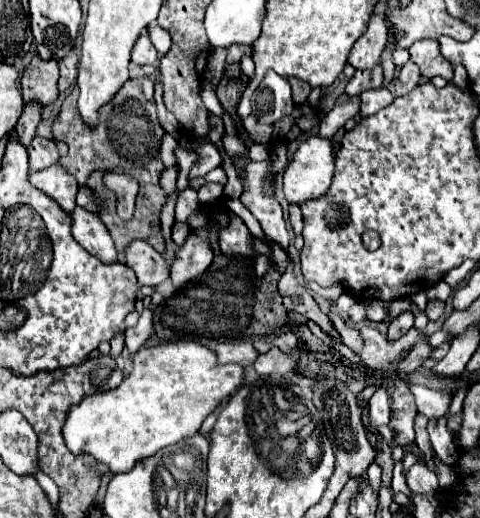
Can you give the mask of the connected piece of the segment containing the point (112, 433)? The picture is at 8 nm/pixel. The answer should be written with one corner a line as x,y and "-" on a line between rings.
166,342
152,348
142,348
134,354
134,368
124,382
108,392
86,396
78,406
72,406
62,428
66,446
74,454
92,454
98,462
106,464
110,472
126,472
138,460
156,454
158,450
172,446
198,432
202,420
212,414
224,398
228,398
244,382
244,366
220,364
216,354
198,342

